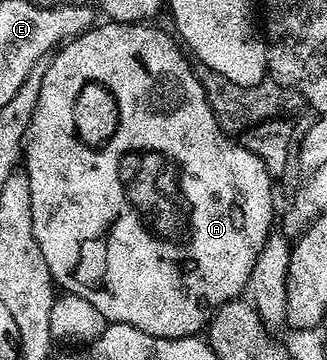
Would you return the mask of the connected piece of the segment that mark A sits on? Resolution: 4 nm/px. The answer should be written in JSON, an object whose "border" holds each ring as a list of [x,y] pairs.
{"border":[[[147,22],[102,23],[104,24],[94,25],[89,31],[67,40],[52,55],[50,69],[46,69],[46,77],[42,77],[42,89],[38,93],[34,117],[22,147],[22,167],[30,181],[30,213],[34,221],[34,237],[38,241],[38,249],[42,249],[42,257],[46,257],[53,284],[61,292],[90,301],[90,305],[94,305],[94,309],[98,309],[98,313],[102,313],[108,323],[134,325],[134,329],[142,329],[142,333],[163,339],[196,337],[207,328],[212,314],[219,307],[226,305],[226,301],[245,294],[248,278],[258,261],[258,253],[273,230],[274,179],[258,156],[239,142],[231,143],[224,136],[225,128],[212,111],[189,56],[171,34],[162,32],[156,25]]]}

